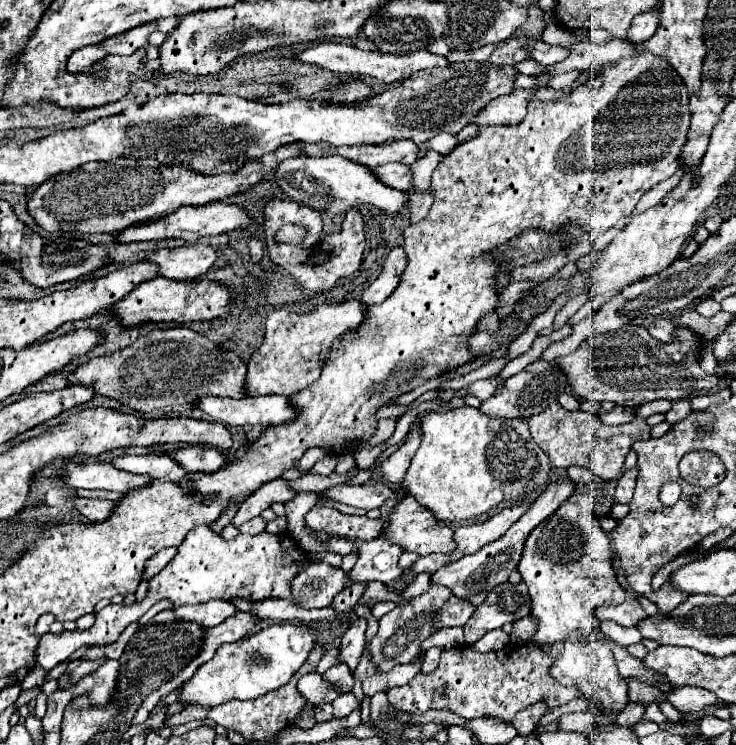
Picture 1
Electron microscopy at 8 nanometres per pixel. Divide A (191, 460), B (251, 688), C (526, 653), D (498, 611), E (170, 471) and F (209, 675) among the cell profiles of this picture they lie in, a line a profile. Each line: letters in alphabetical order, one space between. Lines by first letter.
A
B F
C
D
E

